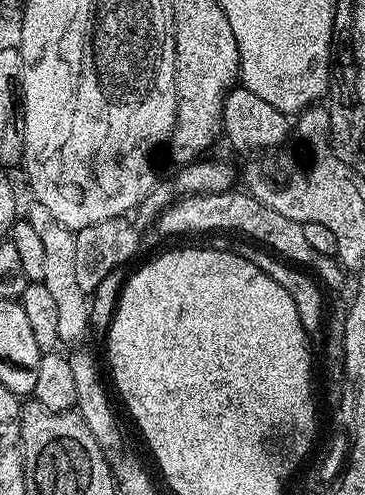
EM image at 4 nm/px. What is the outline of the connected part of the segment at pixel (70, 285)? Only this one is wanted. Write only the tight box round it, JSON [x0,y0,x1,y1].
[25,202,91,344]

